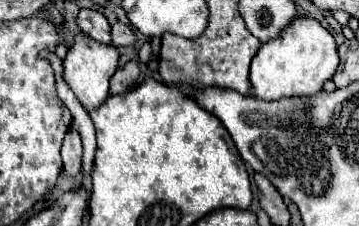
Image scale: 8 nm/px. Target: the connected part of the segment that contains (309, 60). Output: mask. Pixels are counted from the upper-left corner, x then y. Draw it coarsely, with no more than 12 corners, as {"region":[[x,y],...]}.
{"region":[[298,17],[250,67],[254,97],[312,97],[334,77],[334,37]]}

